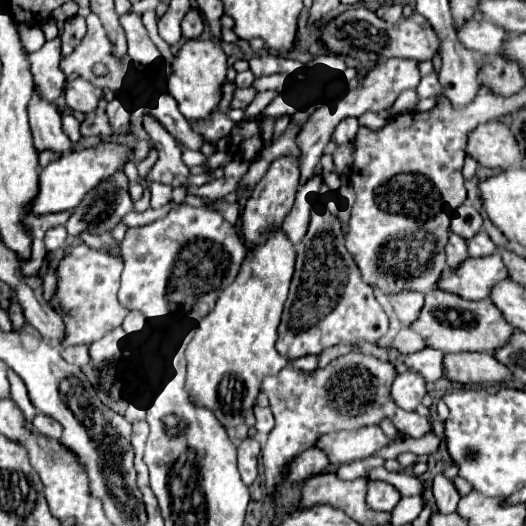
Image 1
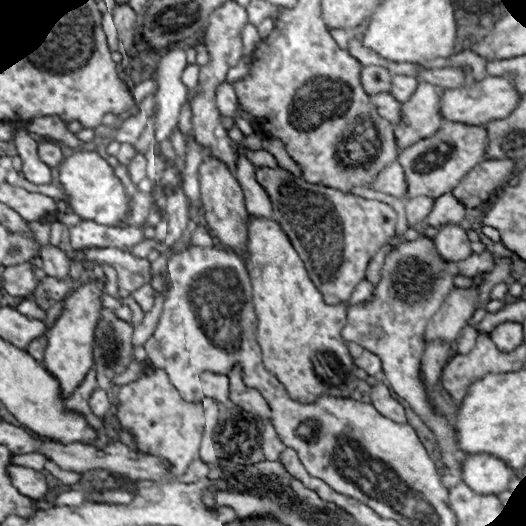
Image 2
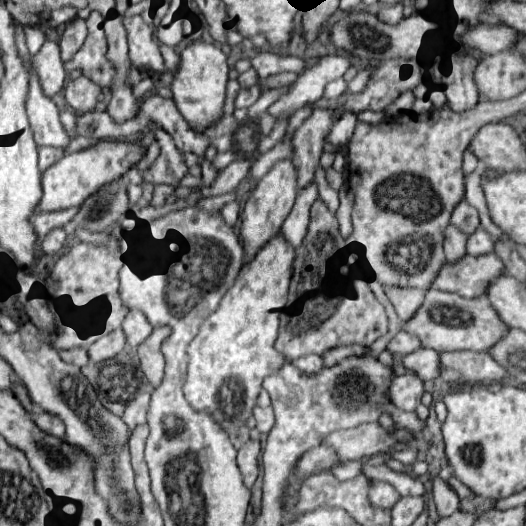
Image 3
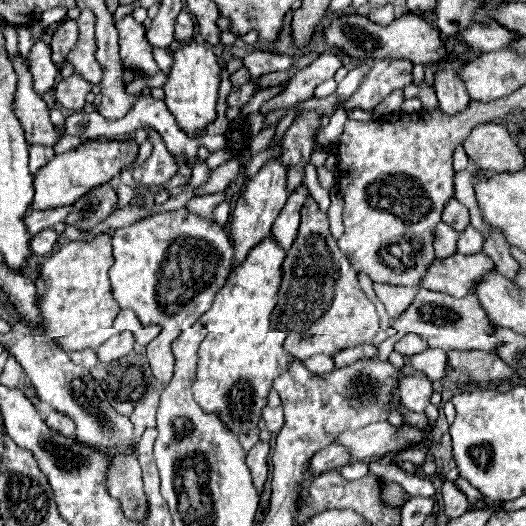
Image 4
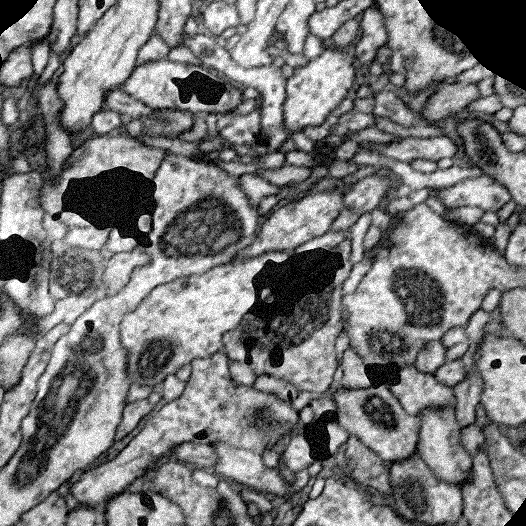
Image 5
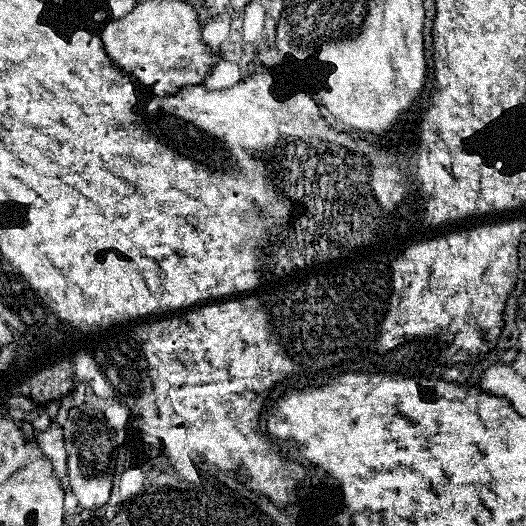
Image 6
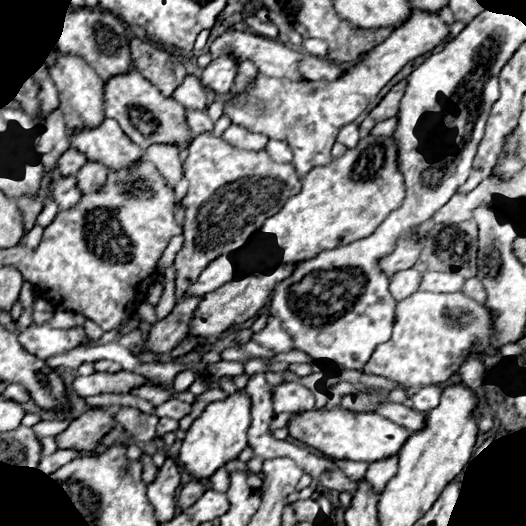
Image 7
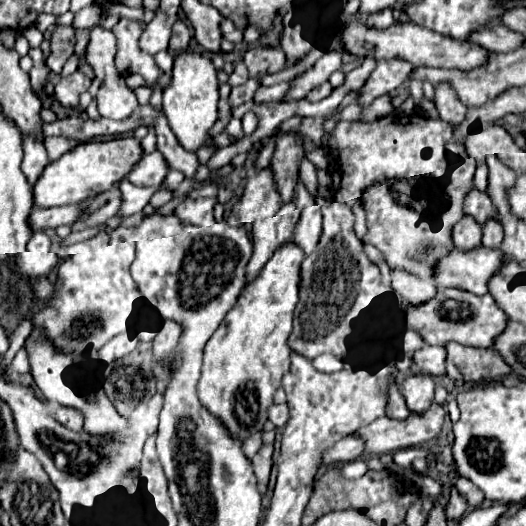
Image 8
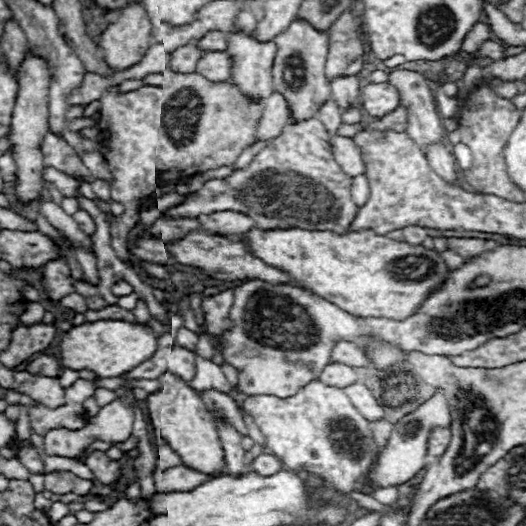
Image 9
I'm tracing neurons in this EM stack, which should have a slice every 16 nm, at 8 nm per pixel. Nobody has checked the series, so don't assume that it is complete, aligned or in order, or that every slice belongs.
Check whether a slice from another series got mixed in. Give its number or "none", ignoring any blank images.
6

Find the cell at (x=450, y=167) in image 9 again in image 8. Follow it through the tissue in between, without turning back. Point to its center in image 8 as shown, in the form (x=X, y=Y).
(x=349, y=449)

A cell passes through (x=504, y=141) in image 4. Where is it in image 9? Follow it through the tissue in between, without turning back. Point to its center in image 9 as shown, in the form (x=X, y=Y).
(x=125, y=43)

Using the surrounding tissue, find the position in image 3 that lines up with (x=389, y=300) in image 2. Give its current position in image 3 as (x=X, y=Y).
(x=322, y=388)

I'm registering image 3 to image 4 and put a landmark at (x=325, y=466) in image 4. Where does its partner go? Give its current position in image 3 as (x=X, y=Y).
(x=316, y=466)

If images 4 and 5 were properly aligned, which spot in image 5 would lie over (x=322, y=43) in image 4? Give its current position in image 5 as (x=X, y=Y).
(x=449, y=127)

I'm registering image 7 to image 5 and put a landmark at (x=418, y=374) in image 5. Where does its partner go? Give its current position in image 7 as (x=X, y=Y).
(x=104, y=158)

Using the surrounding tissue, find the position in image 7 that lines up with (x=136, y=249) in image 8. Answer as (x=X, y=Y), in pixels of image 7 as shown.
(x=372, y=352)

